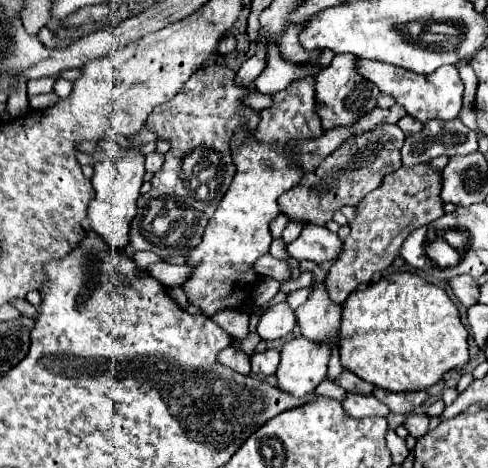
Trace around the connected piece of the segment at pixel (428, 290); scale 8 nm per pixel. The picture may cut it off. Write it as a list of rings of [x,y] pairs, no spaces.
[[[391,272],[347,298],[339,328],[339,356],[343,368],[383,390],[425,390],[423,386],[433,386],[445,372],[467,364],[467,330],[443,288],[411,272]]]

